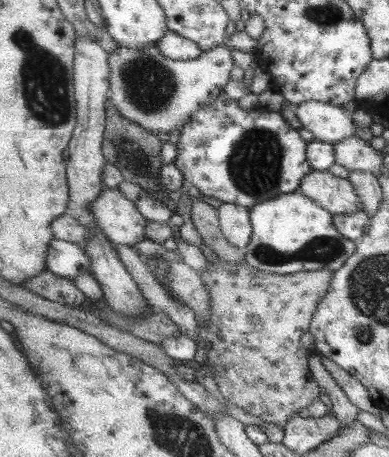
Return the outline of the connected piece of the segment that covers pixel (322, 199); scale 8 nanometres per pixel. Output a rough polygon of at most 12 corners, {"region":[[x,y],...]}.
{"region":[[313,171],[300,188],[331,214],[355,214],[365,205],[353,183]]}

